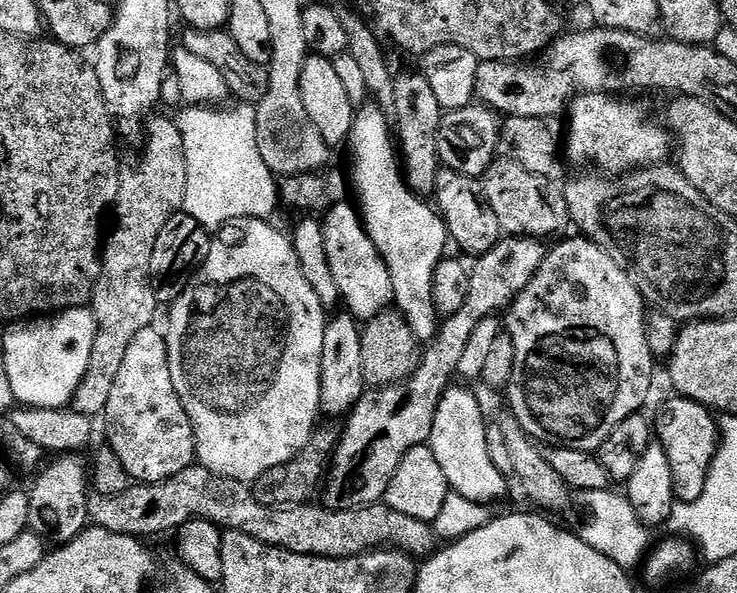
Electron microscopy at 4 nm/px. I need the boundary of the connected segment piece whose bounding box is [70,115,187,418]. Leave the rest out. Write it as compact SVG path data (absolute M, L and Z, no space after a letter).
M155 116L147 121L148 141L136 168L129 172L127 169L120 177L120 193L114 205L116 229L109 236L107 233L102 248L100 277L94 286L90 307L96 316L94 353L104 352L104 365L86 370L86 378L82 378L72 398L71 411L83 416L96 418L103 413L106 402L110 402L110 389L114 386L114 378L118 378L122 358L126 358L126 346L134 342L134 334L153 327L155 320L152 319L158 311L156 289L152 286L154 242L158 242L162 226L184 207L187 168L183 136L175 119Z

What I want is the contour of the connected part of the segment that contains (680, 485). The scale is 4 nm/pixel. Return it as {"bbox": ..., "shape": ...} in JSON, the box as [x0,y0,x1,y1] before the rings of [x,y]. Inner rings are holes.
{"bbox":[654,394,720,504],"shape":[[[679,394],[673,397],[673,400],[668,400],[661,406],[660,413],[654,419],[654,436],[669,459],[675,499],[681,504],[689,504],[702,495],[702,490],[706,490],[706,478],[712,460],[716,457],[720,433],[713,413],[703,404]]]}

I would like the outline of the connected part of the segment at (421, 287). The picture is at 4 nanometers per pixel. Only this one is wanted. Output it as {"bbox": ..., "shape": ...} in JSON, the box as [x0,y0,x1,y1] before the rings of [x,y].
{"bbox":[346,107,450,342],"shape":[[[361,107],[355,113],[346,141],[346,148],[352,151],[350,184],[354,196],[360,199],[358,211],[364,221],[364,229],[390,270],[395,307],[406,318],[417,341],[428,342],[435,336],[438,327],[432,283],[436,268],[445,259],[444,247],[450,244],[448,228],[439,211],[409,188],[390,133],[389,117],[387,120],[384,117],[387,115],[379,107],[368,107]]]}

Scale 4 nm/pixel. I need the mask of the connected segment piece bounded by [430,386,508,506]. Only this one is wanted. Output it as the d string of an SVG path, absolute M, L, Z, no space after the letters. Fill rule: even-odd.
M449 387L444 393L436 411L436 428L457 428L460 436L454 437L452 444L448 445L444 445L439 438L433 439L430 447L445 472L446 482L451 491L475 504L492 506L499 496L507 494L508 484L492 461L492 452L488 449L487 438L484 437L484 416L480 413L479 402L466 389L456 387Z

